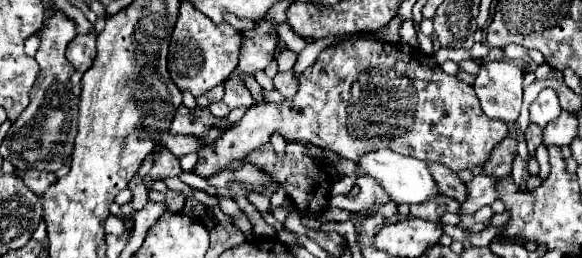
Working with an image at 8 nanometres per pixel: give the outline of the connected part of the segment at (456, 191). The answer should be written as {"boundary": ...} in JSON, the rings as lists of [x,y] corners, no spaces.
{"boundary":[[[428,163],[428,169],[432,171],[432,177],[436,179],[438,189],[440,189],[442,195],[448,195],[448,197],[452,197],[460,203],[466,201],[468,189],[454,171],[448,171],[446,167],[440,167],[440,165],[434,165],[434,163]]]}

